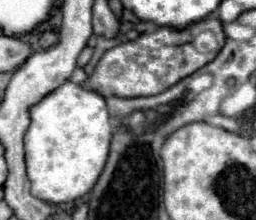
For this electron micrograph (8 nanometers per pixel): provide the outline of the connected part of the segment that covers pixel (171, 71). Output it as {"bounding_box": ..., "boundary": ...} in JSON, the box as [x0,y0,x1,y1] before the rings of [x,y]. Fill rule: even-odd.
{"bounding_box":[83,16,225,98],"boundary":[[[215,16],[215,18],[207,18],[201,20],[185,30],[173,30],[173,28],[159,28],[157,36],[155,32],[147,34],[139,34],[135,40],[129,42],[121,42],[119,46],[107,50],[103,54],[103,58],[99,60],[95,72],[89,76],[89,80],[83,84],[89,90],[97,90],[101,92],[105,98],[107,96],[123,96],[123,98],[135,98],[135,96],[153,96],[159,94],[163,90],[167,90],[169,86],[177,84],[179,80],[191,76],[193,72],[197,72],[199,68],[203,68],[205,64],[209,64],[217,52],[223,48],[225,44],[225,32],[223,32],[223,22]],[[199,32],[213,32],[217,38],[217,46],[215,50],[209,52],[199,52],[193,46],[193,38]]]}

